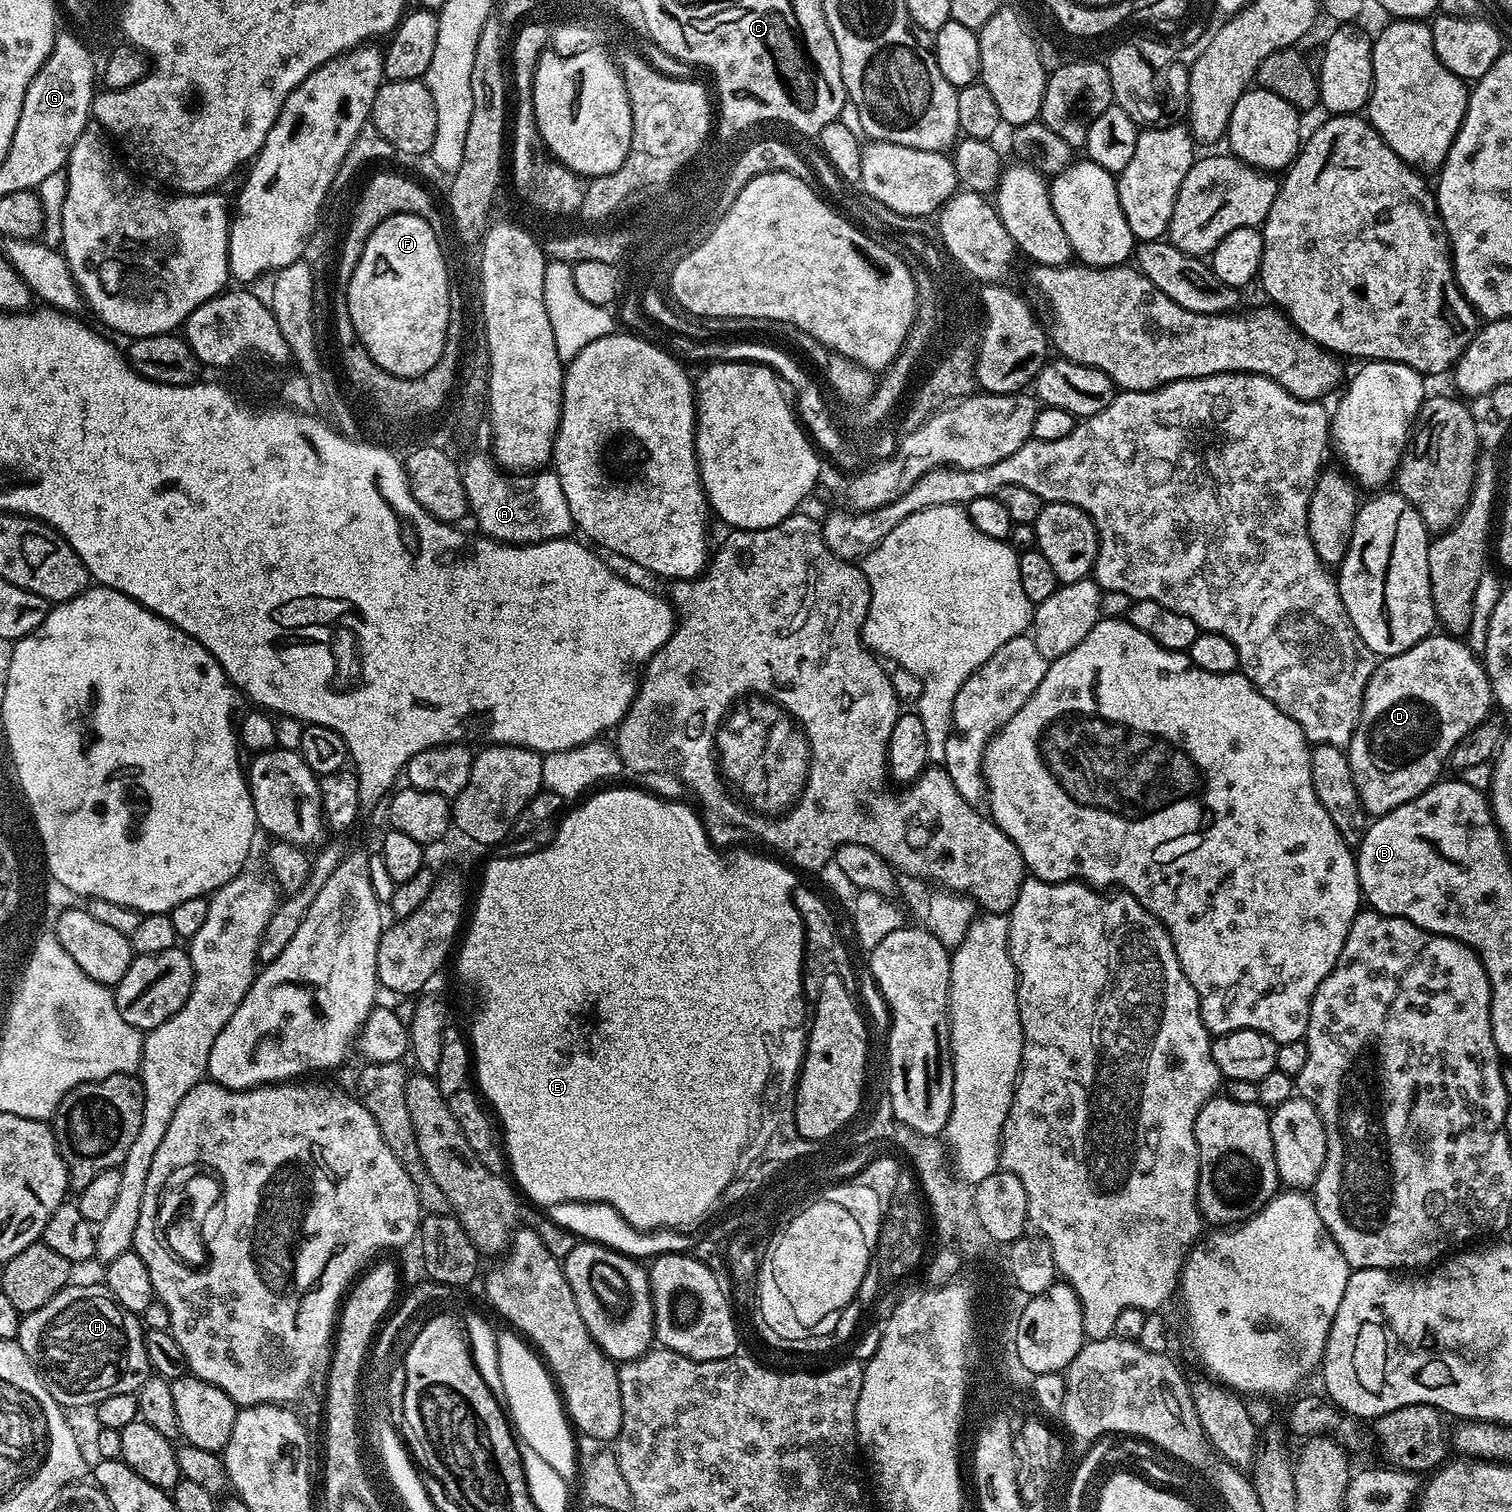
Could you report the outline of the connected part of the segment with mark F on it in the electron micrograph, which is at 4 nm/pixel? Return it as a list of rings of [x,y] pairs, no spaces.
[[[394,214],[386,218],[370,234],[365,250],[354,268],[348,284],[350,322],[364,349],[392,376],[414,378],[426,374],[442,358],[447,340],[448,315],[450,314],[450,283],[446,254],[440,249],[440,240],[432,229],[432,220],[414,214]]]

